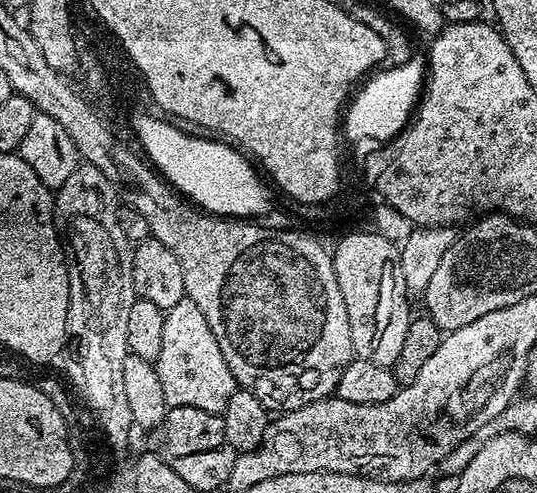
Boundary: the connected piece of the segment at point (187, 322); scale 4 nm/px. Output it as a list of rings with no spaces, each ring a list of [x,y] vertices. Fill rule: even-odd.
[[[184,298],[165,312],[165,334],[161,337],[161,354],[153,361],[157,374],[161,378],[161,390],[165,390],[165,398],[172,408],[177,406],[193,406],[197,410],[223,413],[229,398],[237,390],[237,385],[229,366],[225,362],[225,354],[221,354],[221,346],[209,326],[205,322],[205,314],[197,310],[193,301]]]

